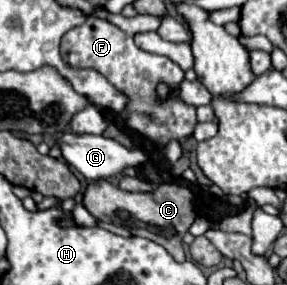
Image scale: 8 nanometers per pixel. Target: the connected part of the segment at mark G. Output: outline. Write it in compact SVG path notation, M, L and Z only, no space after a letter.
M68 132L60 138L60 148L66 162L74 166L88 180L102 180L102 178L116 176L116 174L122 174L126 168L138 168L148 160L148 156L142 150L126 148L120 142L106 136L78 136Z

